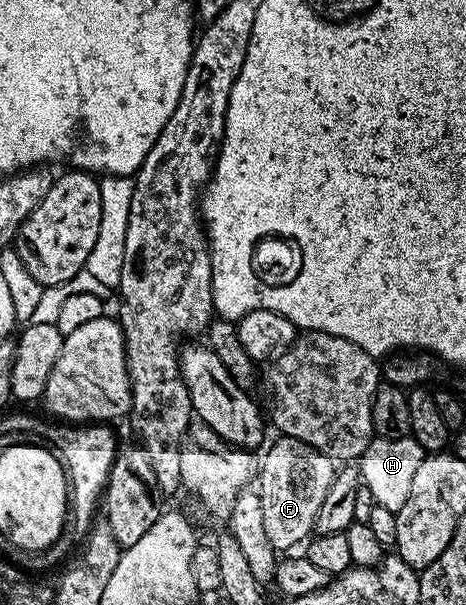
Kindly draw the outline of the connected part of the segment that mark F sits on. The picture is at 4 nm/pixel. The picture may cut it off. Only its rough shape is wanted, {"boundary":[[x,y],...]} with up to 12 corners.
{"boundary":[[281,436],[259,464],[273,549],[310,539],[335,464]]}

